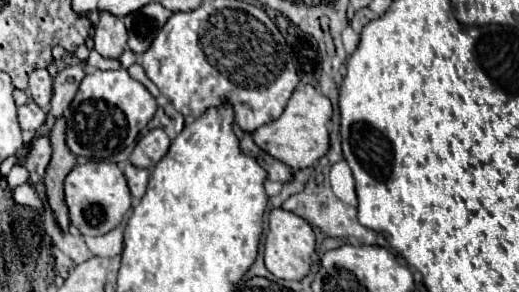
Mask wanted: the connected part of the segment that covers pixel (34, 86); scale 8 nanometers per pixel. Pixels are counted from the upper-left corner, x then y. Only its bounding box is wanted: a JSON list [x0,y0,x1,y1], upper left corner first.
[29,69,53,107]

